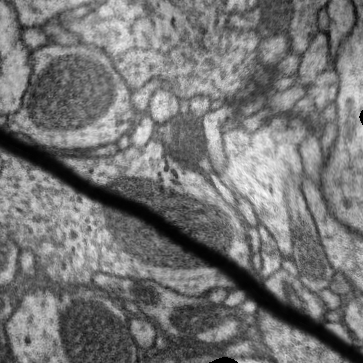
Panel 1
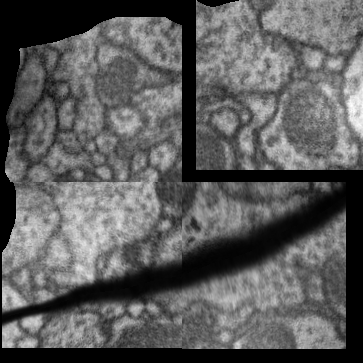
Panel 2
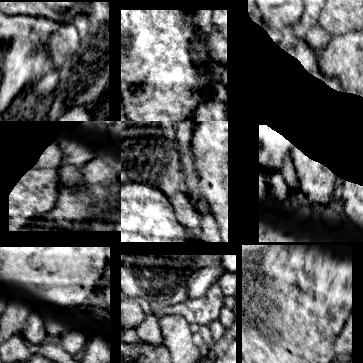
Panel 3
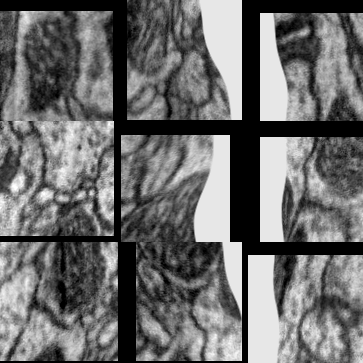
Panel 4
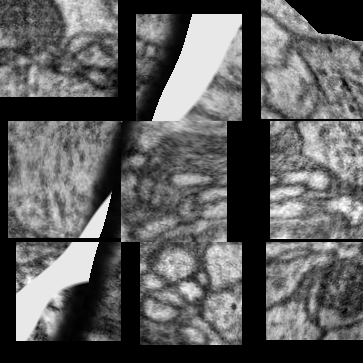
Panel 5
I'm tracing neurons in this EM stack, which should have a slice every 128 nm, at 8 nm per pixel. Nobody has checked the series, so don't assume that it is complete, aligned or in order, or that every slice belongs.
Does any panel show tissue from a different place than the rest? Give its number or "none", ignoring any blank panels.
4

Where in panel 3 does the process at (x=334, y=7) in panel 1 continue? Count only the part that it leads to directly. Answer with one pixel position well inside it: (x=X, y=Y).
(x=280, y=5)

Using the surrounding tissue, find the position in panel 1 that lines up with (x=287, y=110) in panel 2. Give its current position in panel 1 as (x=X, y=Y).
(x=103, y=81)

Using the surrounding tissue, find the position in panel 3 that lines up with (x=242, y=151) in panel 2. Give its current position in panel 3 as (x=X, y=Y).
(x=52, y=359)

